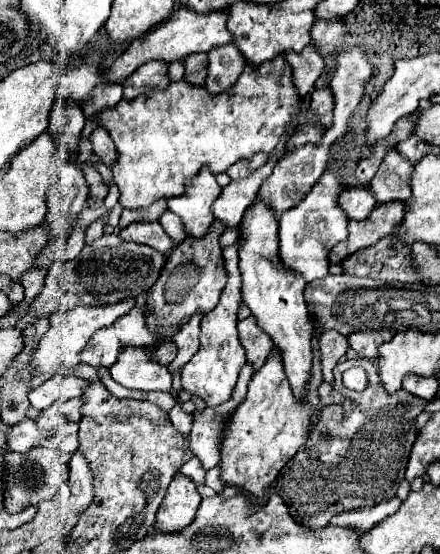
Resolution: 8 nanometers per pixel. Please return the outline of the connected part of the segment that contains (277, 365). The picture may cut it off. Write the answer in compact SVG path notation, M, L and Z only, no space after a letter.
M314 333L312 349L312 373L308 389L302 397L294 397L290 383L286 381L286 371L282 365L282 353L278 347L272 347L266 363L252 375L248 383L248 395L244 403L232 413L224 441L222 441L222 481L226 485L240 485L242 493L260 497L260 505L266 501L266 489L276 479L280 469L294 457L294 453L306 443L312 429L312 413L316 411L320 397L318 387L322 383L322 353L318 347L320 333Z

